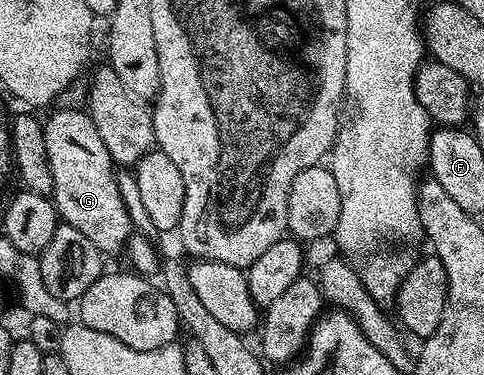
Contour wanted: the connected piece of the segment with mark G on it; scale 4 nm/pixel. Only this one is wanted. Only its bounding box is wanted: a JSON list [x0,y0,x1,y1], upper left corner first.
[43,109,133,256]

